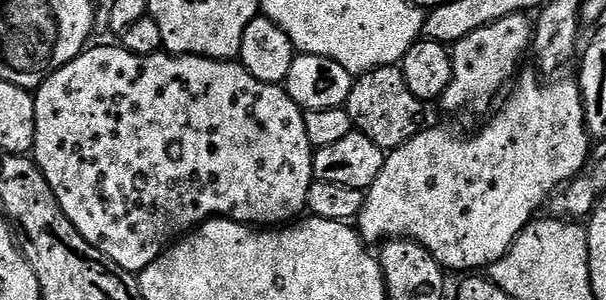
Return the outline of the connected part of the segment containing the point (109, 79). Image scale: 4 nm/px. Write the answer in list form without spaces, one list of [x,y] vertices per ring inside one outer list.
[[[118,43],[96,45],[83,49],[81,55],[56,70],[33,94],[36,135],[32,150],[32,159],[40,167],[44,179],[48,179],[48,187],[52,187],[64,215],[68,215],[72,227],[76,227],[96,251],[108,255],[108,259],[124,267],[124,271],[137,275],[147,269],[163,249],[203,221],[229,219],[251,227],[278,227],[293,222],[301,214],[298,212],[306,209],[308,187],[315,180],[312,146],[308,131],[304,131],[304,111],[286,94],[282,85],[260,83],[256,75],[248,75],[246,68],[234,59],[213,61],[211,57],[187,57],[165,51],[141,57],[132,55],[132,51]]]

